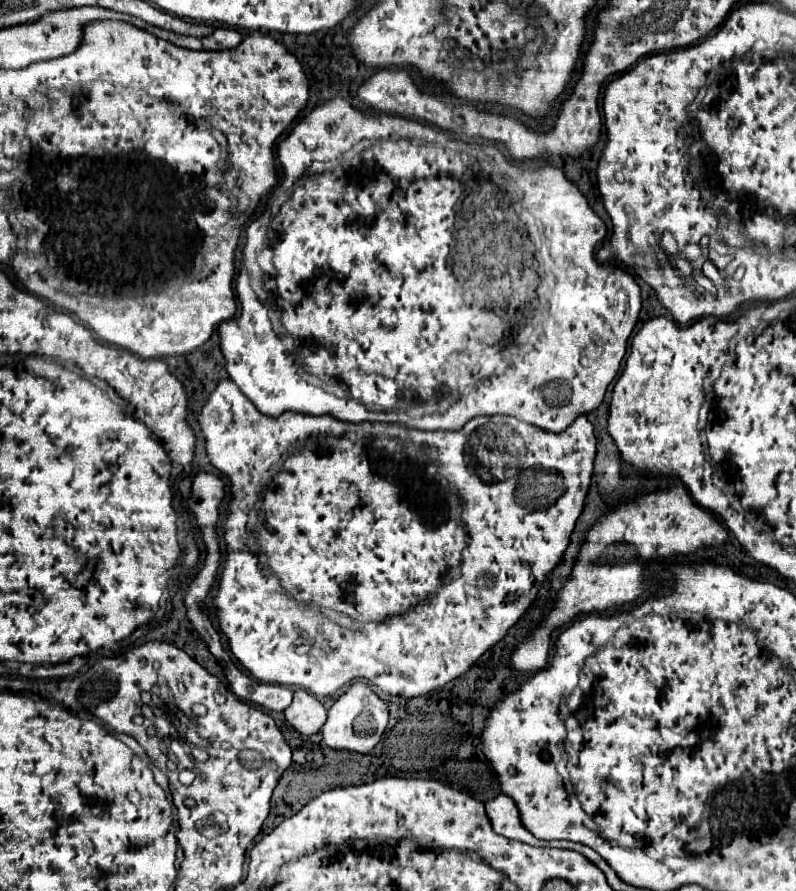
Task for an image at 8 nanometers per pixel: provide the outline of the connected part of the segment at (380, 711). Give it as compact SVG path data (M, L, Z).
M355 683L329 709L327 723L321 729L323 741L331 749L369 753L379 743L379 739L381 739L381 735L383 735L383 731L387 727L387 719L389 719L387 705L371 691L371 687L365 685L365 683Z

